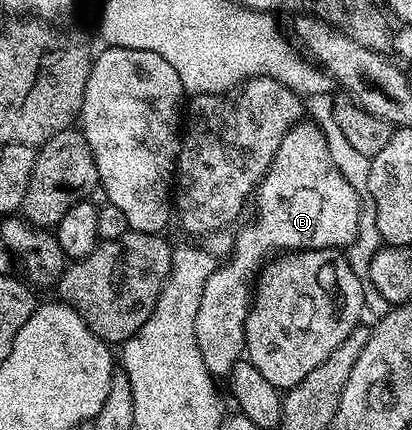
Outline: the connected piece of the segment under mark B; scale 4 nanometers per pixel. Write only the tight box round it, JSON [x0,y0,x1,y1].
[194,125,361,379]

